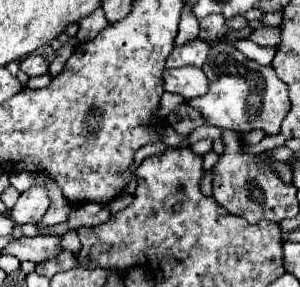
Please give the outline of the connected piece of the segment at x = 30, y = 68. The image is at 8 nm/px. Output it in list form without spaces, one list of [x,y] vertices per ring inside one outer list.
[[[29,55],[27,59],[21,61],[21,69],[27,75],[45,75],[49,71],[49,63],[41,55]]]

